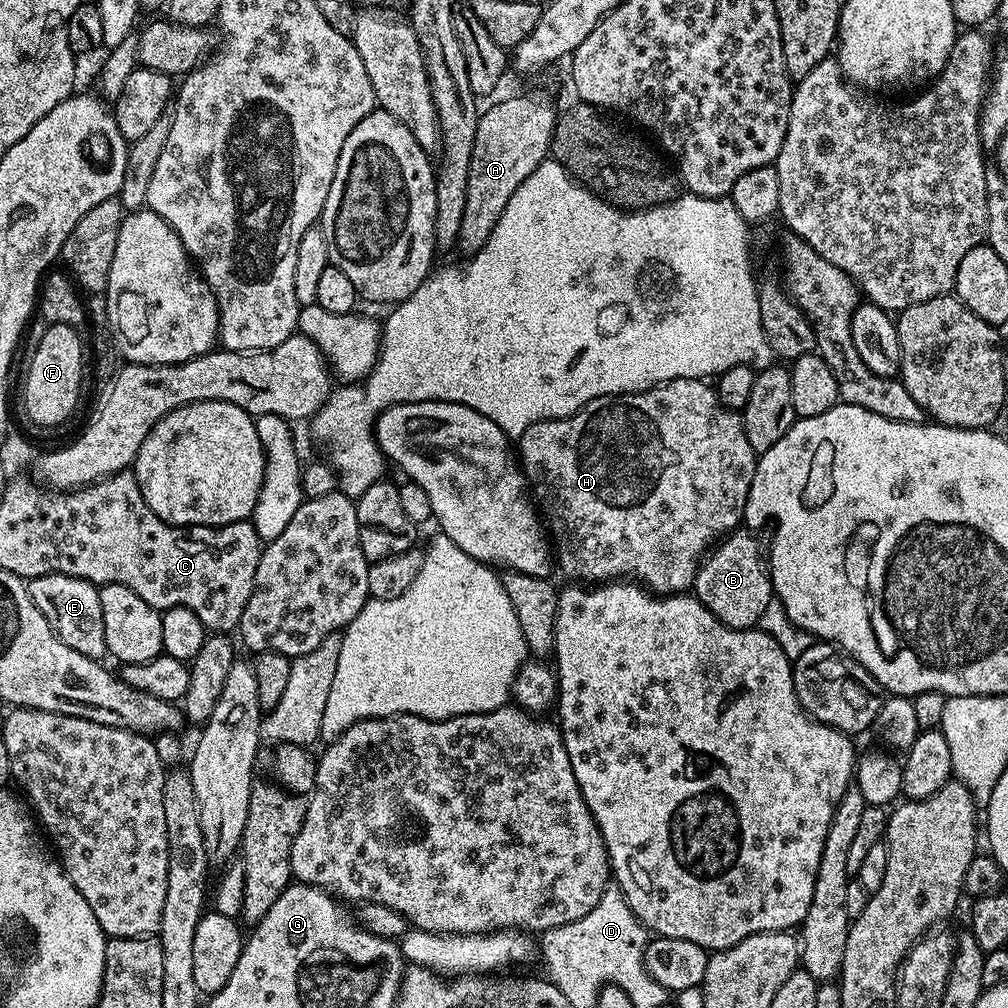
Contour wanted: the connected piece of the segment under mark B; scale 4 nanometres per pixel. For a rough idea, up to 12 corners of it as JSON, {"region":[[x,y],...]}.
{"region":[[748,530],[701,559],[694,595],[731,628],[756,628],[772,577]]}

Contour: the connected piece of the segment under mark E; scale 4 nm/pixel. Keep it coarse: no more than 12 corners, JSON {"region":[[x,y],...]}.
{"region":[[66,574],[27,581],[70,650],[107,653],[97,585]]}

